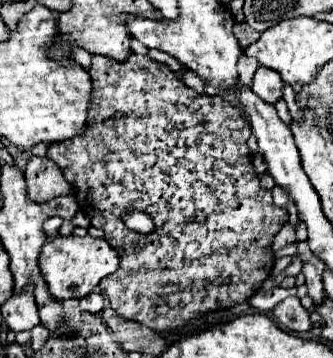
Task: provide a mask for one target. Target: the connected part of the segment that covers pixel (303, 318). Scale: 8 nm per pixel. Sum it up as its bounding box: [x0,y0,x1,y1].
[274,296,314,336]

